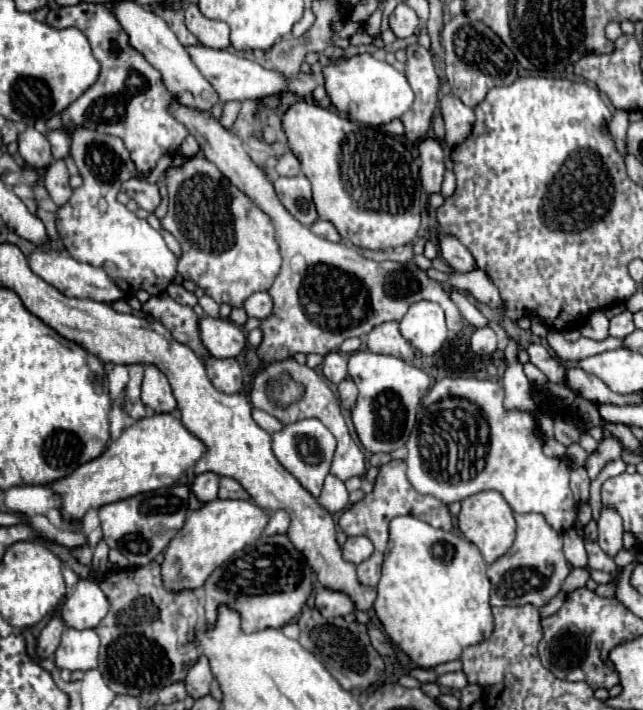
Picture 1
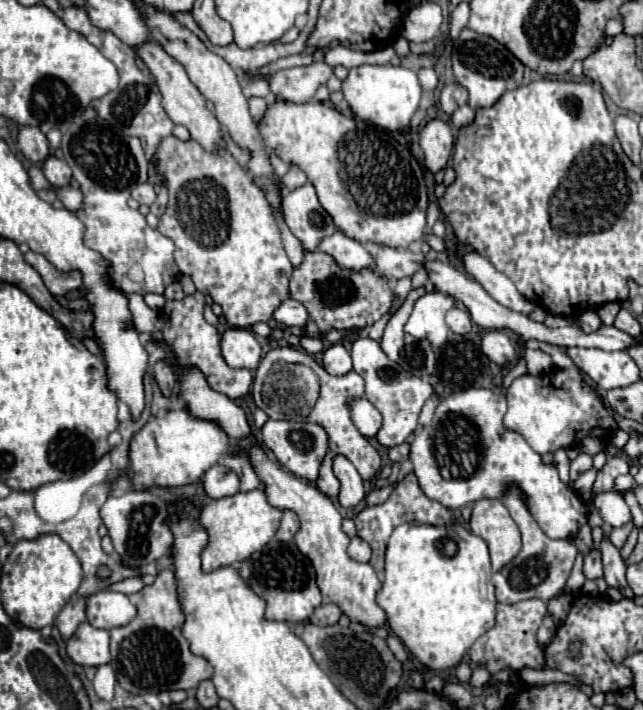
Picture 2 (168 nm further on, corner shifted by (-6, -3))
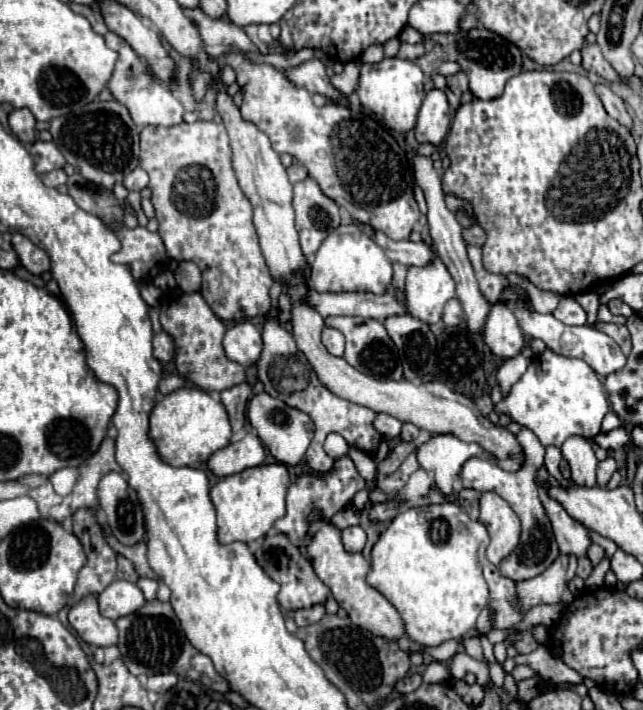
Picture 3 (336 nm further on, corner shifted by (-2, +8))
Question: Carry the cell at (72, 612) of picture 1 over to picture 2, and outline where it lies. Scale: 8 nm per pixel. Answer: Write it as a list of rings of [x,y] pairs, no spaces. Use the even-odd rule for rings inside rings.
[[[102,589],[90,595],[86,617],[94,627],[114,629],[128,625],[136,617],[136,607],[132,605],[128,595]]]

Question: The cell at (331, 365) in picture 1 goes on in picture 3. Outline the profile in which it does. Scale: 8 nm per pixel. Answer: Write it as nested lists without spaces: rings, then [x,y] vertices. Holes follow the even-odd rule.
[[[324,328],[322,330],[322,344],[326,346],[326,350],[332,354],[332,356],[344,356],[344,336],[342,332],[338,332],[336,328]]]

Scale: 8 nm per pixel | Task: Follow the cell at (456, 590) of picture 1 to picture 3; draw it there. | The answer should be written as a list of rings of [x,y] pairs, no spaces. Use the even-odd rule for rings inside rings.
[[[452,502],[408,508],[388,524],[388,528],[380,534],[380,540],[374,544],[372,570],[368,572],[366,582],[386,596],[386,600],[398,610],[410,640],[420,646],[440,646],[446,640],[460,638],[474,630],[480,612],[488,604],[488,586],[482,576],[488,542],[484,524],[470,520],[466,512]]]

